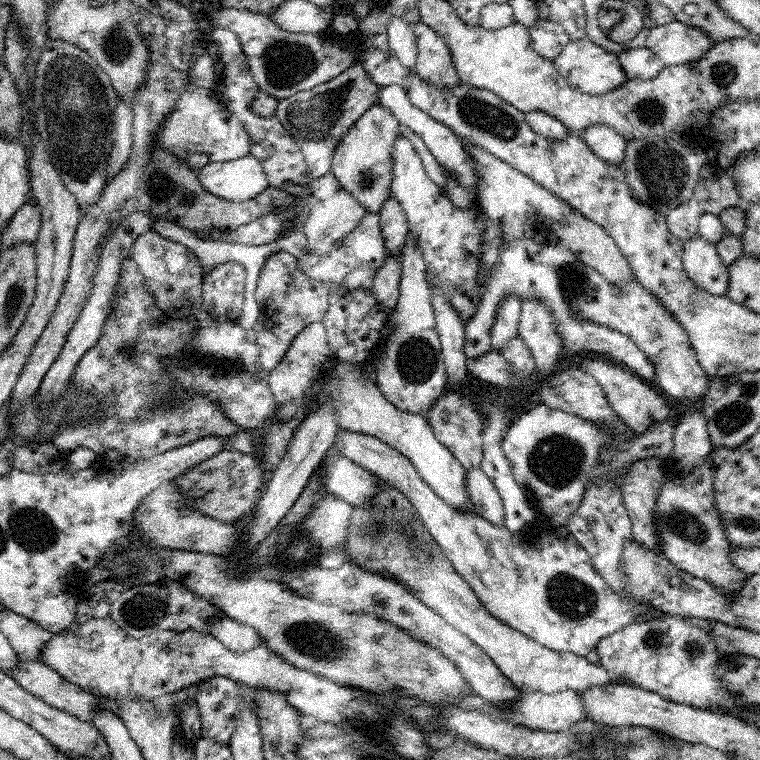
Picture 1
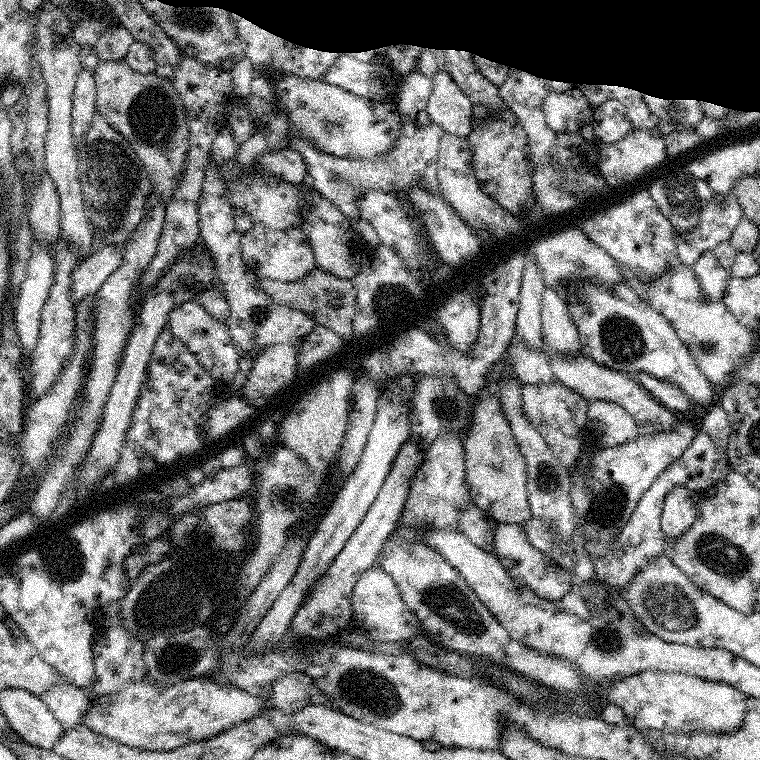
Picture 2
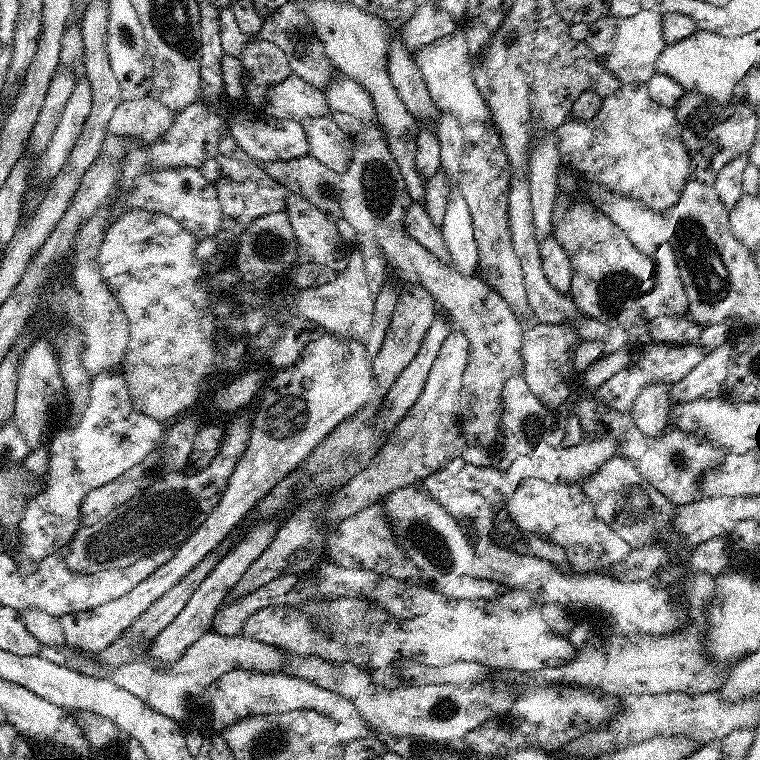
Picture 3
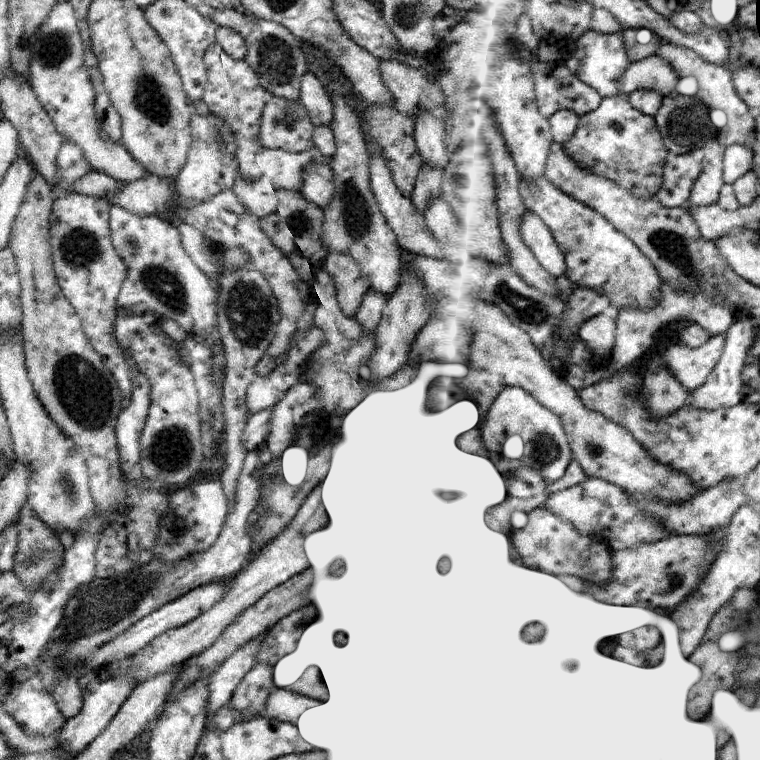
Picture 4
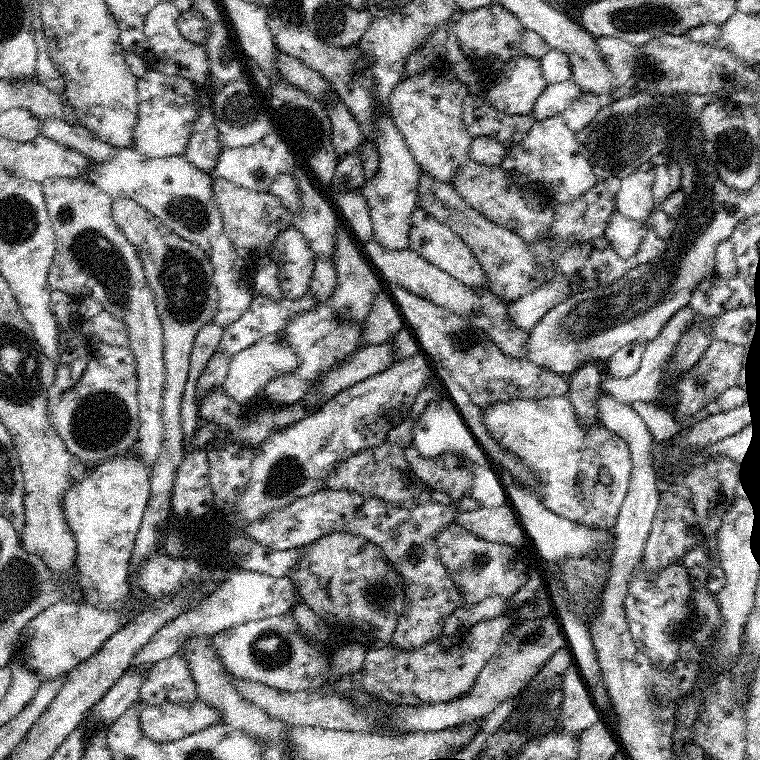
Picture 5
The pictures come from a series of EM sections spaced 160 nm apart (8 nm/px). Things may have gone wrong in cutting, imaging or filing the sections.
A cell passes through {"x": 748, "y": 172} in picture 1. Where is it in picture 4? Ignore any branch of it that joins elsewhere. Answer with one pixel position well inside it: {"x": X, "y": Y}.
{"x": 714, "y": 85}

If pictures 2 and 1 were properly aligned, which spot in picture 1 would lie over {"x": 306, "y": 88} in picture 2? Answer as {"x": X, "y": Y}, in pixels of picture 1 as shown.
{"x": 277, "y": 36}

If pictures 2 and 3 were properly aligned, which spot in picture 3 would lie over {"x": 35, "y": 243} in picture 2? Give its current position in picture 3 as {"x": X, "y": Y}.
{"x": 36, "y": 106}

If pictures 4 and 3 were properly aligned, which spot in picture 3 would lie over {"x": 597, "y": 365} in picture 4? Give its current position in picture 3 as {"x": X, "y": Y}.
{"x": 607, "y": 353}

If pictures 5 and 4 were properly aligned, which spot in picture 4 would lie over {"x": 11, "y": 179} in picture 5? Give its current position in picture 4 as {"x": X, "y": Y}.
{"x": 79, "y": 209}

